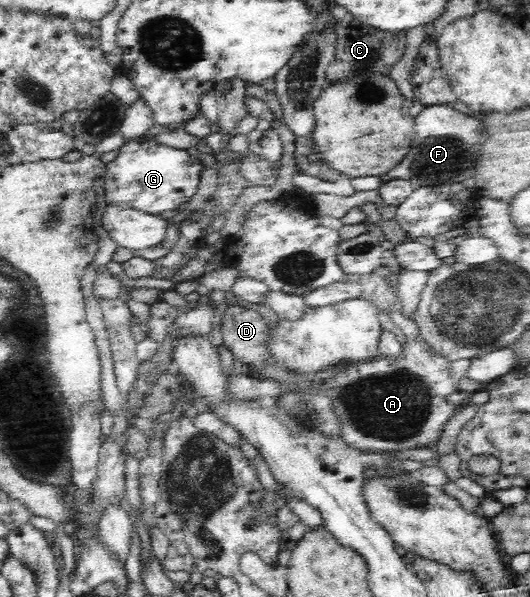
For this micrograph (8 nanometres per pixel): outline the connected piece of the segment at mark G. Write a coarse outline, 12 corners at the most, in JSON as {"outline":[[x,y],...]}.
{"outline":[[134,139],[104,180],[106,203],[152,215],[190,201],[202,163]]}

